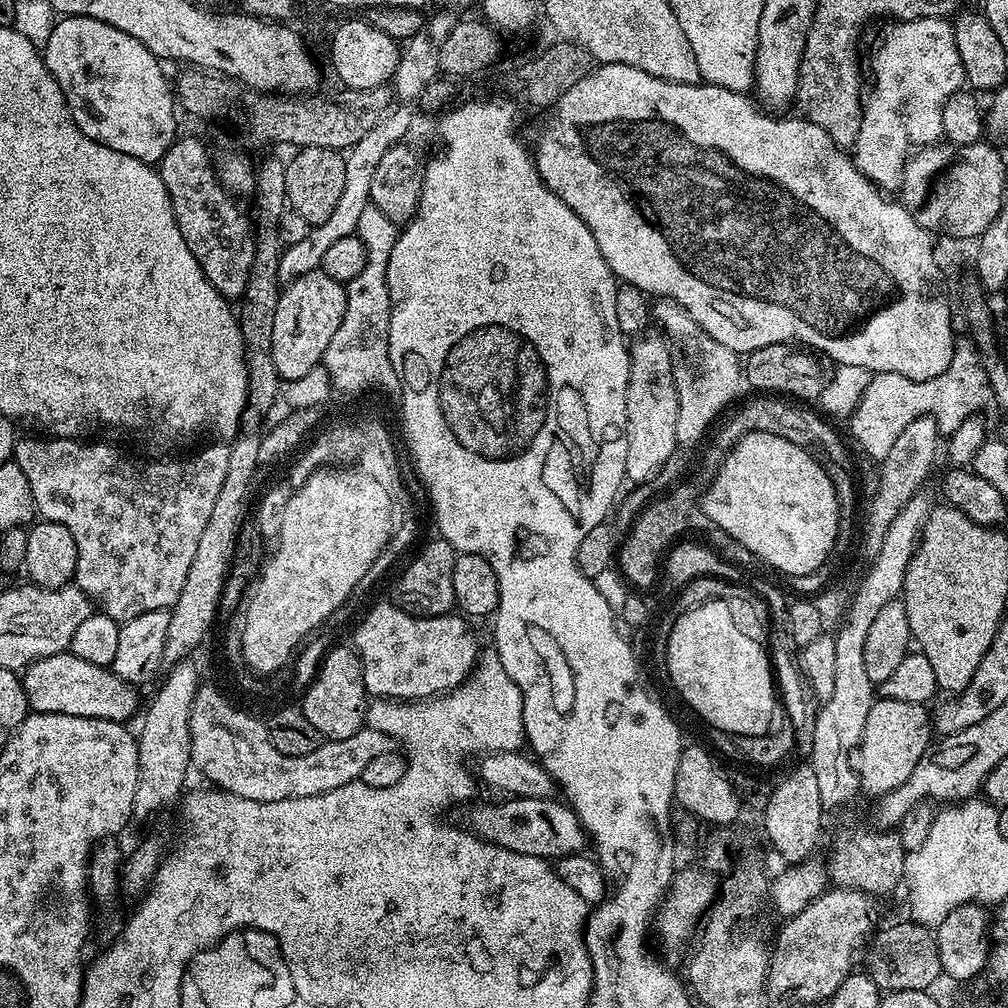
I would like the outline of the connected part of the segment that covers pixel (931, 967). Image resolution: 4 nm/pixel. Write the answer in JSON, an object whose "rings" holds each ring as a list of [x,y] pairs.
{"rings":[[[915,922],[907,923],[896,924],[893,928],[886,929],[885,932],[877,931],[867,945],[866,971],[868,977],[880,988],[881,993],[901,992],[902,990],[927,992],[933,987],[931,984],[936,979],[941,979],[938,946],[933,929]]]}

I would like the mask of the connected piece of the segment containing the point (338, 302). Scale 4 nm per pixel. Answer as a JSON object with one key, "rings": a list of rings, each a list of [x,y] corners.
{"rings":[[[323,270],[302,274],[302,278],[283,285],[278,310],[274,310],[272,339],[272,357],[281,381],[306,378],[312,370],[321,367],[330,338],[334,338],[338,326],[342,326],[342,314],[346,314],[345,285]]]}

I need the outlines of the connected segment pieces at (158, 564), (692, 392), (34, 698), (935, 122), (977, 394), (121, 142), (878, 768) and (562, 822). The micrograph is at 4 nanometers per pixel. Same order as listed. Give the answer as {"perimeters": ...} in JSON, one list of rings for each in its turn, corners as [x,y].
{"perimeters":[[[[17,439],[14,459],[22,474],[26,474],[26,482],[30,482],[37,513],[44,520],[66,526],[74,534],[74,546],[78,546],[75,587],[82,589],[98,605],[99,611],[118,622],[133,620],[138,614],[171,610],[174,602],[178,602],[178,594],[182,594],[202,529],[210,519],[218,490],[222,490],[222,481],[226,479],[229,445],[212,442],[216,444],[189,460],[148,460],[143,464],[123,456],[108,444],[43,439]]],[[[657,299],[651,305],[650,316],[655,323],[656,320],[660,323],[659,331],[672,349],[672,381],[678,390],[676,443],[680,446],[696,444],[707,434],[708,427],[721,419],[720,411],[735,398],[740,384],[742,388],[741,357],[730,350],[730,346],[714,342],[714,338],[710,338],[710,334],[706,334],[706,330],[678,306],[678,302]]],[[[70,650],[32,661],[23,669],[22,683],[32,712],[128,722],[136,707],[137,712],[141,707],[140,696],[136,693],[139,691],[121,676],[115,676],[111,667],[94,666],[94,662],[85,662]]],[[[931,16],[917,20],[897,20],[889,25],[881,34],[880,45],[872,56],[872,93],[869,96],[867,93],[863,101],[860,133],[854,145],[858,170],[881,190],[899,189],[900,175],[904,173],[908,157],[943,137],[942,110],[939,105],[945,104],[962,88],[958,42],[954,42],[954,30],[947,19]]],[[[960,334],[956,337],[950,366],[946,366],[938,378],[911,380],[902,378],[902,374],[875,373],[870,386],[866,386],[866,394],[862,394],[862,402],[858,402],[852,411],[852,436],[870,459],[883,462],[898,434],[902,434],[902,430],[906,430],[916,418],[932,416],[941,434],[951,434],[962,426],[962,422],[973,419],[980,414],[976,412],[992,403],[992,387],[986,378],[983,359],[971,335]]],[[[65,16],[57,19],[50,34],[50,42],[42,50],[44,65],[58,82],[66,98],[68,108],[76,125],[99,144],[110,146],[122,154],[130,154],[142,162],[155,165],[168,152],[168,147],[178,138],[176,112],[178,104],[174,99],[170,80],[164,77],[161,61],[138,38],[122,34],[106,22],[98,22],[85,16]]],[[[873,699],[854,753],[856,777],[865,793],[868,791],[873,798],[879,798],[902,786],[914,774],[914,766],[918,766],[934,740],[934,720],[928,710],[925,705],[914,702]]],[[[504,798],[501,804],[480,804],[472,812],[471,831],[481,840],[514,850],[527,856],[541,856],[543,860],[555,861],[559,857],[583,853],[586,833],[582,822],[567,803],[553,798]]]]}

